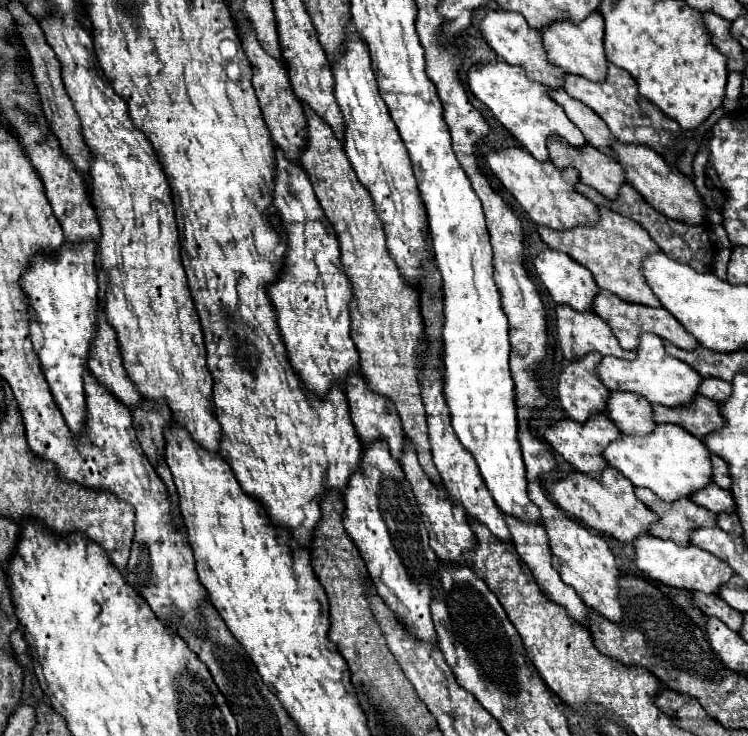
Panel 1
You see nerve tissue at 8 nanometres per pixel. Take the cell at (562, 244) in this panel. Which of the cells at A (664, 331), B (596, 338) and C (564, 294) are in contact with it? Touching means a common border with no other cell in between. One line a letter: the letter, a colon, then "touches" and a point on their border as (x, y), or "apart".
A: touches (629, 301)
B: apart
C: touches (577, 263)

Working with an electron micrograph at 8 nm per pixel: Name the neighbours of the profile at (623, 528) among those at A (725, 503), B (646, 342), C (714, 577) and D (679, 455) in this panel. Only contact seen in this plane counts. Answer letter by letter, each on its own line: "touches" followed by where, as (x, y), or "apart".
A: apart
B: apart
C: touches (638, 537)
D: touches (622, 474)

